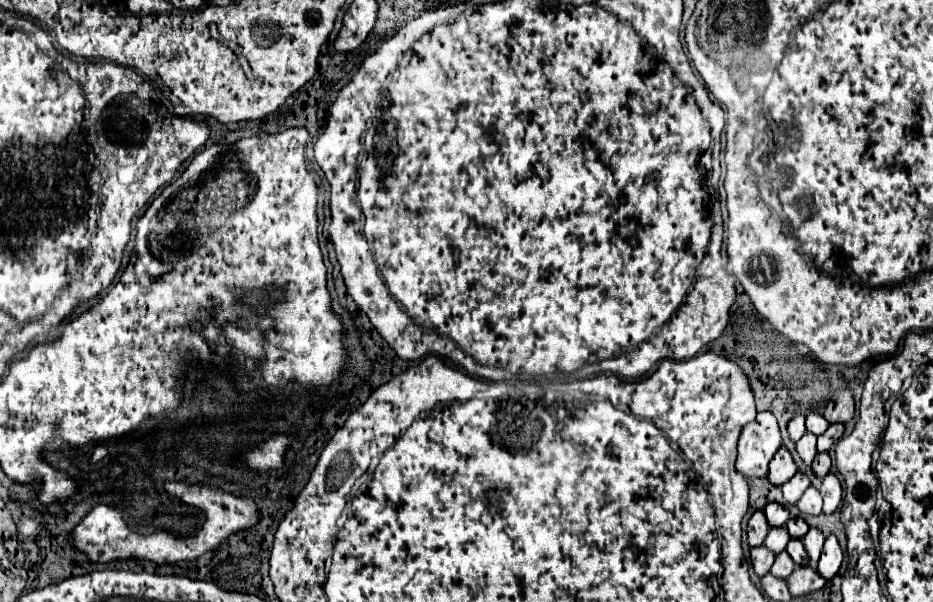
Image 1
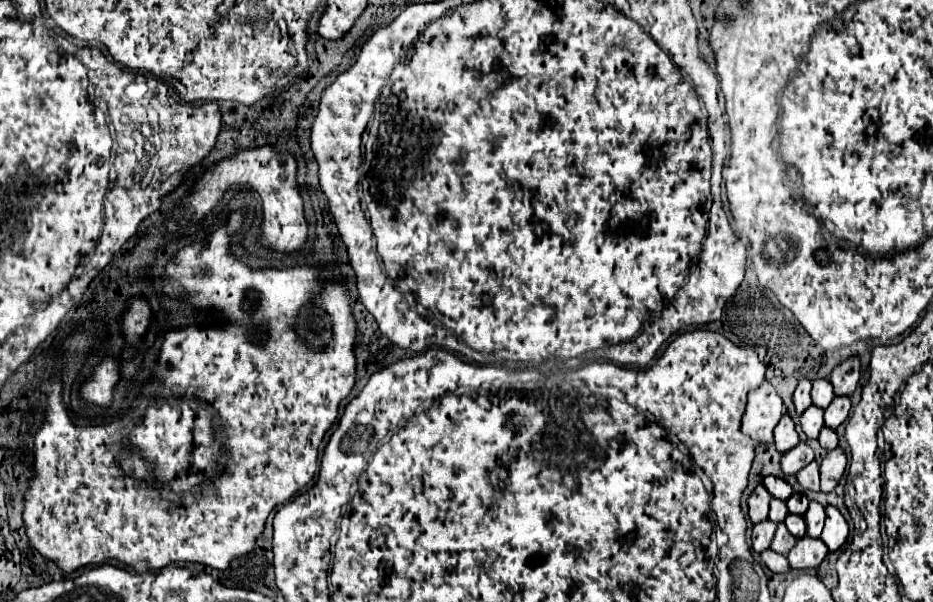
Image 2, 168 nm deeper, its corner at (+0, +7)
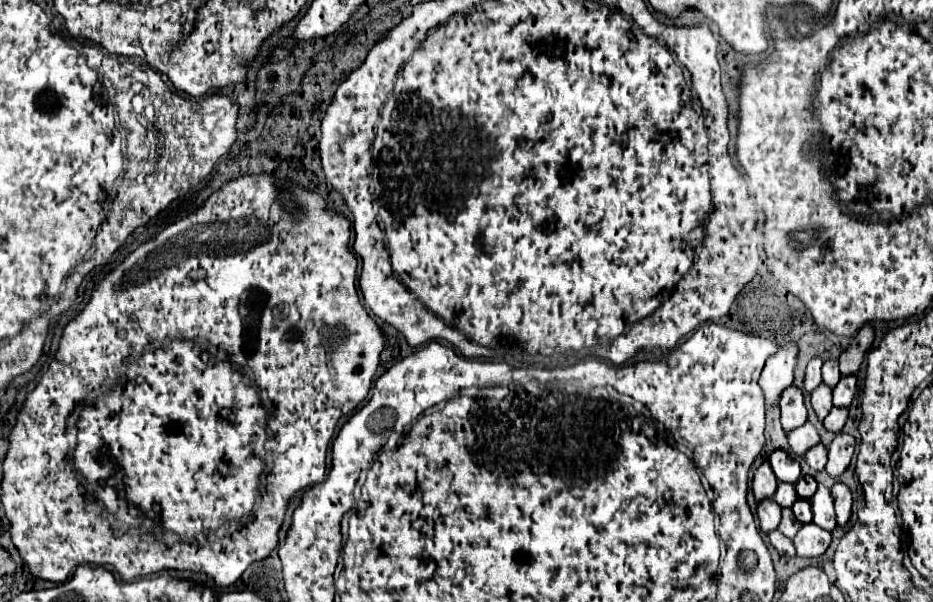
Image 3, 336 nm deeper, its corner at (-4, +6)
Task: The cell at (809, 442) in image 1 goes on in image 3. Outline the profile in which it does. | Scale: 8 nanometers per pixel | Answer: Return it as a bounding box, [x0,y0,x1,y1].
[810,384,832,422]

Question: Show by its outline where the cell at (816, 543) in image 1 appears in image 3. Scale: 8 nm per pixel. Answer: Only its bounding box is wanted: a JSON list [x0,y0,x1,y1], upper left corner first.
[810,484,836,532]

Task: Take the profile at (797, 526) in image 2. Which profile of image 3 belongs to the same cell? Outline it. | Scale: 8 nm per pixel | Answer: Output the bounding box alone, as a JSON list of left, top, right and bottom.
[792,500,812,524]

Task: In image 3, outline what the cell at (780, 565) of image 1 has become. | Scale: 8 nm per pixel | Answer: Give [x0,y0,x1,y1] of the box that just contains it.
[778,510,800,538]

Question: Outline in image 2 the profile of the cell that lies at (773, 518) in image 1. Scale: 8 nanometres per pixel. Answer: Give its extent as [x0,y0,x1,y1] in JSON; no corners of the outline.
[764,475,794,501]

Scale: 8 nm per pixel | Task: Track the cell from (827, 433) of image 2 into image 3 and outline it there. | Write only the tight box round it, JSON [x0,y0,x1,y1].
[824,408,848,434]

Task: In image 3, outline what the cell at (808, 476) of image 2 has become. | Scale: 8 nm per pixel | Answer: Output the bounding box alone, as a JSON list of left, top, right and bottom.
[804,444,826,472]

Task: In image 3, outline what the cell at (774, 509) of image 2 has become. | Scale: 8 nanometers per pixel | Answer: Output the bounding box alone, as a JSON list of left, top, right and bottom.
[774,484,798,508]

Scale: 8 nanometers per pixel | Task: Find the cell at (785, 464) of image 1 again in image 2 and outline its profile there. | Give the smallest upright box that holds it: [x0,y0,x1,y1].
[774,413,800,453]

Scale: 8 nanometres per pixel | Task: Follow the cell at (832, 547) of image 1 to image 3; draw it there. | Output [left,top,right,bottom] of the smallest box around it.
[832,482,852,526]

